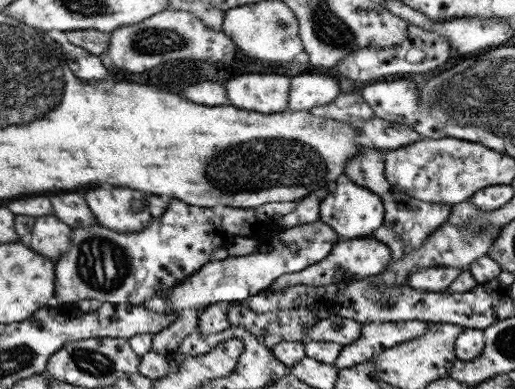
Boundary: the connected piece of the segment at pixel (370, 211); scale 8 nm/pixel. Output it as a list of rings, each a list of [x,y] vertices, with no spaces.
[[[354,182],[335,183],[330,194],[322,196],[319,221],[332,226],[341,240],[372,236],[373,232],[385,222],[385,207],[382,198],[376,193]]]

